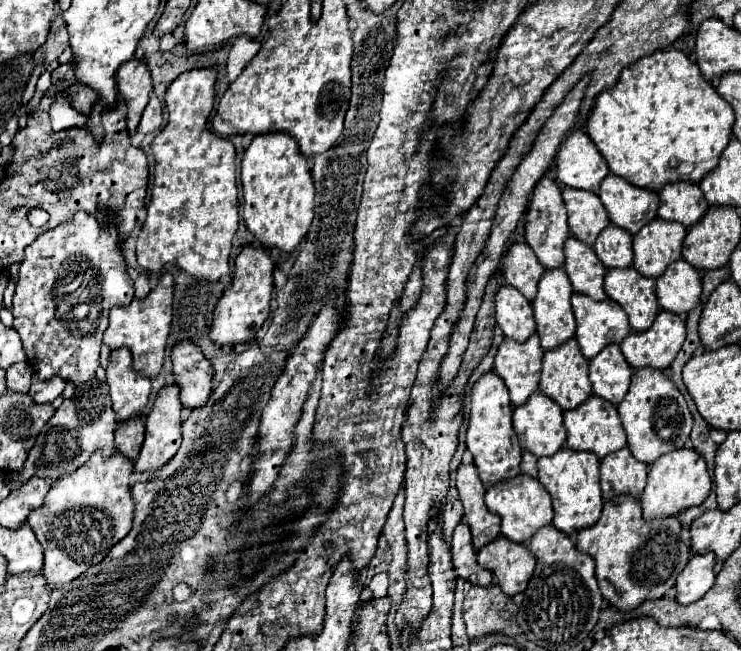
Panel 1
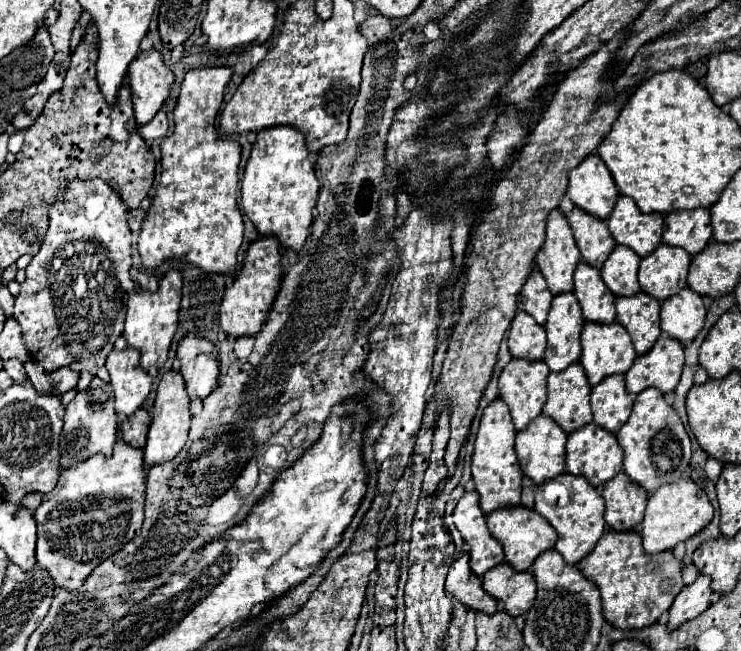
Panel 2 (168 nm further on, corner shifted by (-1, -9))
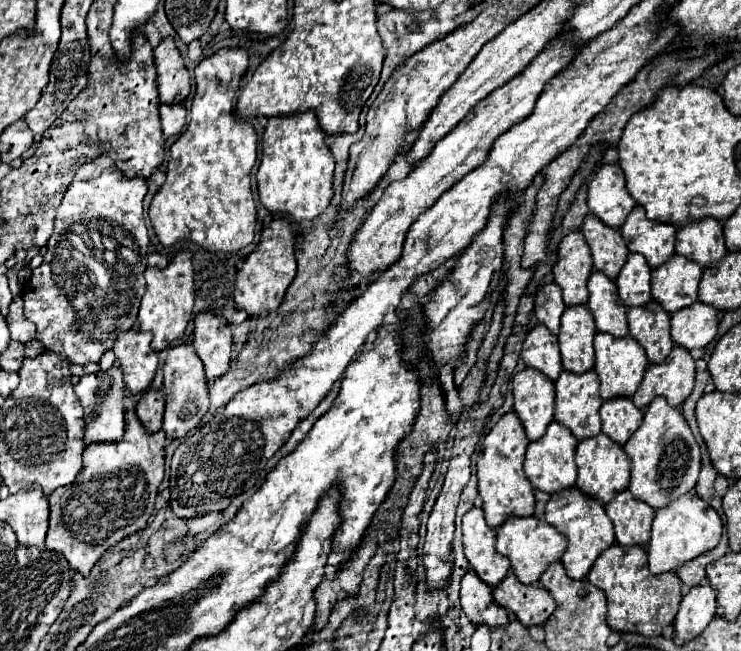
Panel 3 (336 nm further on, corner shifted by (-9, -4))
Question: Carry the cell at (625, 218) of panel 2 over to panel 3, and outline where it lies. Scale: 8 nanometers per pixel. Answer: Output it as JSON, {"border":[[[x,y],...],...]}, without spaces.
{"border":[[[636,206],[620,228],[628,250],[642,254],[650,268],[658,268],[670,260],[674,254],[676,230],[676,226],[648,220],[642,206]]]}

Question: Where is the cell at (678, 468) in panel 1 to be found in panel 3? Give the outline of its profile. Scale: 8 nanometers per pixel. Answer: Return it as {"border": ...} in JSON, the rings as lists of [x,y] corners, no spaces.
{"border":[[[686,494],[678,498],[678,502],[666,506],[666,510],[658,510],[652,524],[652,538],[648,544],[648,564],[652,574],[676,572],[682,564],[694,560],[696,556],[718,546],[722,536],[722,520],[716,510],[700,500],[696,494]]]}

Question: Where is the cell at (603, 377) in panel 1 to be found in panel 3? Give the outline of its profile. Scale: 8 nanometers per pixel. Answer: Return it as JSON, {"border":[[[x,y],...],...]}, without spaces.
{"border":[[[612,398],[606,400],[600,408],[602,414],[602,432],[616,444],[624,446],[628,438],[638,430],[644,412],[638,410],[632,400]]]}

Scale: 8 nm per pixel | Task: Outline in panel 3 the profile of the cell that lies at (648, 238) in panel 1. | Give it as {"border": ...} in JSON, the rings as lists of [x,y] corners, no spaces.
{"border":[[[674,254],[670,258],[670,262],[666,262],[666,266],[660,266],[658,270],[652,270],[652,296],[656,302],[662,304],[662,308],[670,314],[692,306],[698,300],[698,282],[702,278],[702,268],[678,254]]]}

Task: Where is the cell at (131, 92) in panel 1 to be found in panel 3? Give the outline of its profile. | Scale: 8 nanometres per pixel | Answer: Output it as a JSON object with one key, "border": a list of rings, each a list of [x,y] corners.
{"border":[[[164,38],[154,48],[156,70],[158,70],[158,92],[160,102],[164,104],[180,104],[192,90],[188,68],[180,56],[180,50],[174,44],[174,38]]]}

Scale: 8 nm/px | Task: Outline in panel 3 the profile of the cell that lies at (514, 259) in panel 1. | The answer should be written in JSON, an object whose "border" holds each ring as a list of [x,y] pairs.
{"border":[[[556,282],[544,284],[536,294],[536,306],[534,314],[538,322],[542,322],[552,334],[558,334],[560,328],[560,316],[566,310],[566,304],[562,300],[562,290]]]}

